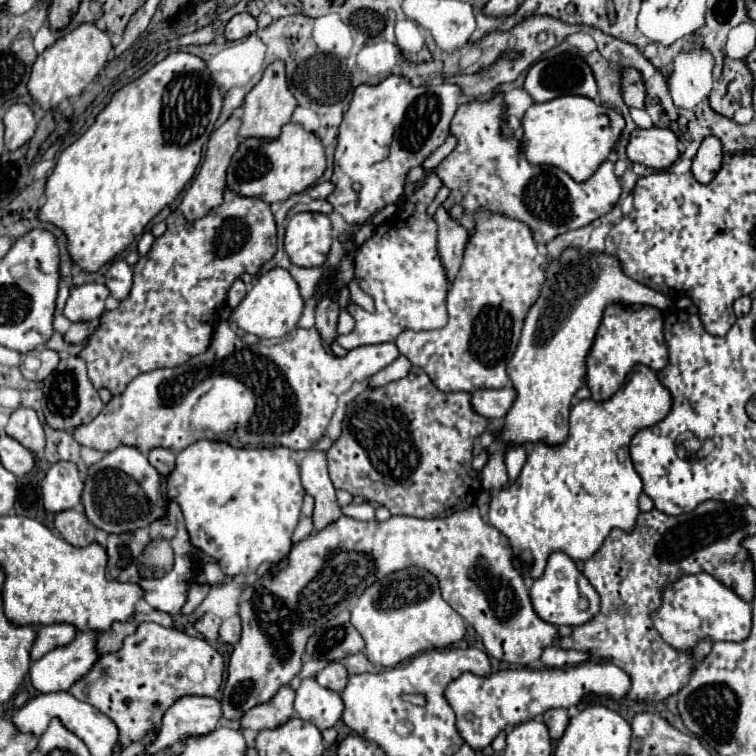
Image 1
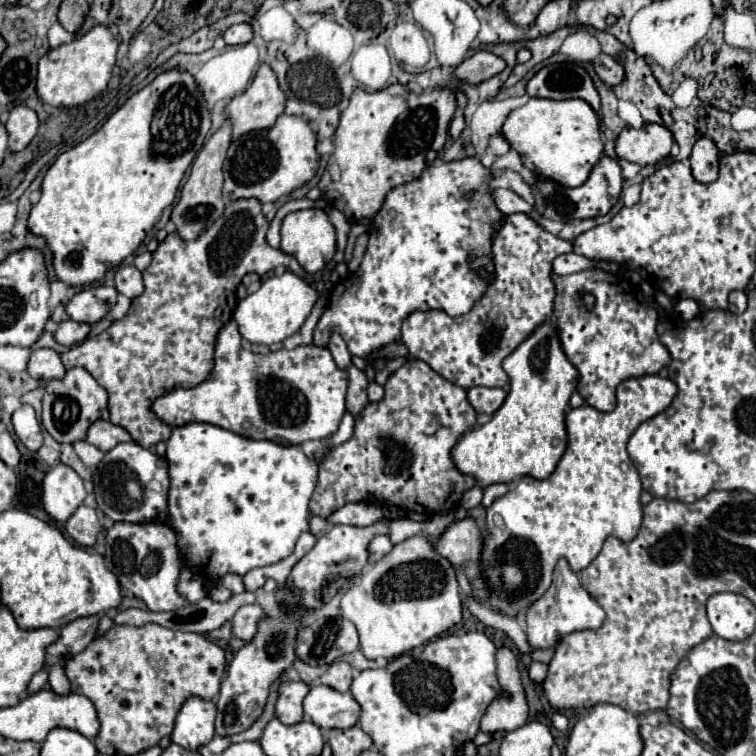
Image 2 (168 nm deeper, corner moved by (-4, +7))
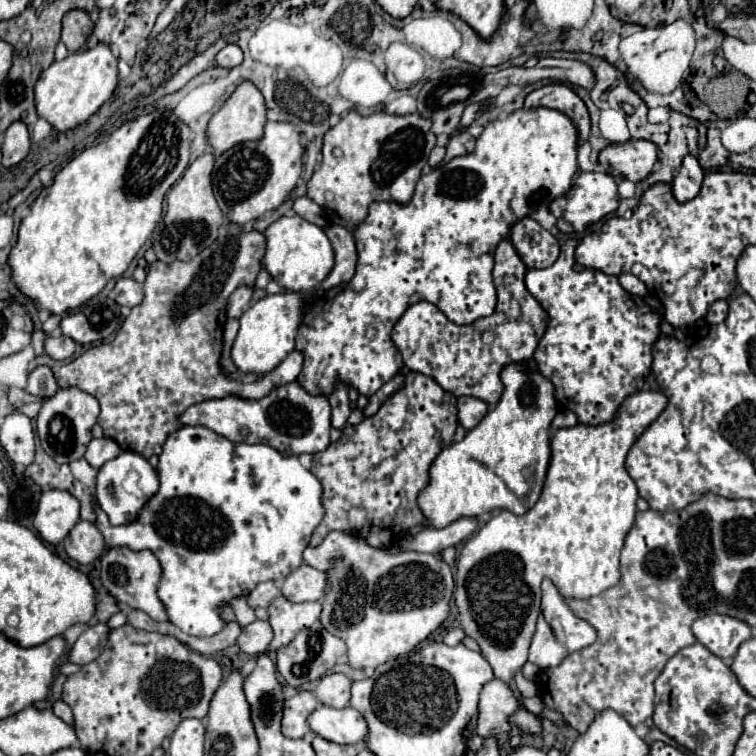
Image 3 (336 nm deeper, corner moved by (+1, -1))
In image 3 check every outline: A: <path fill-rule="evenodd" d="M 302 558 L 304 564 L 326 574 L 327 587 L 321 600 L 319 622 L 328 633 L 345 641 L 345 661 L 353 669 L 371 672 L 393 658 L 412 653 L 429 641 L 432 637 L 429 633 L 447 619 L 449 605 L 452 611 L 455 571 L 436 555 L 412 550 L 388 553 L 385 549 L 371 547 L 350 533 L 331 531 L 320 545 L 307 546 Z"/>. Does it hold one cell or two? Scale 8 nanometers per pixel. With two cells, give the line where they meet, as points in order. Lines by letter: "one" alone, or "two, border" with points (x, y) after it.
A: one

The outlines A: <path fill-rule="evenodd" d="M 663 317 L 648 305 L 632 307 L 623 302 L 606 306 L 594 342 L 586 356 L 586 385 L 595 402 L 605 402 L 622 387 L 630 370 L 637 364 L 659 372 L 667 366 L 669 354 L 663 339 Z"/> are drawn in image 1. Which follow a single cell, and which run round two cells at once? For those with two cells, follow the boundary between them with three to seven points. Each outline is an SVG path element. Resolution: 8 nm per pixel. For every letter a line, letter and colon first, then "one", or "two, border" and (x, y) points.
A: one

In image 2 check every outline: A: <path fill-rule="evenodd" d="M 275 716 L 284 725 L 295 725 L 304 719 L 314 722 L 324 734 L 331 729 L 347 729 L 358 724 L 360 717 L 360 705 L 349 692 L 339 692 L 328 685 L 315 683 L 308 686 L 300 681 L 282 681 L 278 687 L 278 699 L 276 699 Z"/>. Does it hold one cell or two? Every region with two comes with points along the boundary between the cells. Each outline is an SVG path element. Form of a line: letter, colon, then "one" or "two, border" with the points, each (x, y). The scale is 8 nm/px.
A: two, border (310, 686), (302, 699), (304, 718)

